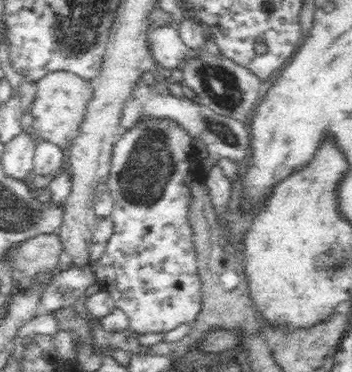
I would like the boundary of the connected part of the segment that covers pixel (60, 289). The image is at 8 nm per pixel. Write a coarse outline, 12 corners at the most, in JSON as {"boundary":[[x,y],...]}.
{"boundary":[[92,264],[68,267],[44,287],[48,312],[72,306],[98,279]]}

